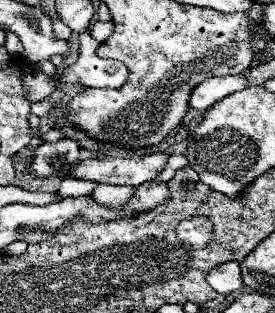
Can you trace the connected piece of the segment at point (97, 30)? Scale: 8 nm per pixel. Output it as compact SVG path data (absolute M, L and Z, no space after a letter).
M98 21L91 31L92 37L94 37L99 43L103 43L114 30L114 25L112 21L101 22Z

